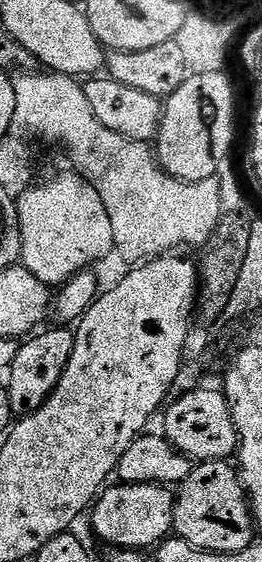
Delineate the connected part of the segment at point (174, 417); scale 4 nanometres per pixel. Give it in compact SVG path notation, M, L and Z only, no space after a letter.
M197 388L188 394L181 394L175 399L176 403L172 407L169 405L163 411L164 427L162 433L168 439L173 448L181 450L187 458L195 460L197 463L202 462L222 462L232 457L238 450L238 439L236 437L236 425L232 419L232 413L228 407L228 399L224 397L219 389L204 390Z

